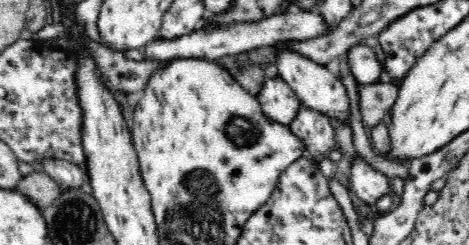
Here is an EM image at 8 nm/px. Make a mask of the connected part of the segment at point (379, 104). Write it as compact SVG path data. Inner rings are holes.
M378 81L375 84L359 85L359 88L359 107L362 113L362 123L366 129L371 129L383 123L387 113L391 114L399 89L384 81Z

